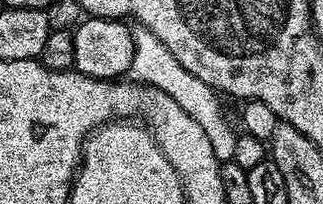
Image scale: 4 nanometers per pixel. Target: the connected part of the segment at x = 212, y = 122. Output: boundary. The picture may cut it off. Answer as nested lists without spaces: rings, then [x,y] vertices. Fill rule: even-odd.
[[[136,25],[133,28],[133,41],[135,42],[135,54],[127,73],[128,79],[132,83],[161,89],[169,97],[174,98],[175,102],[179,103],[179,107],[185,110],[205,131],[206,137],[210,139],[211,150],[214,151],[217,160],[232,161],[238,135],[236,131],[233,132],[225,118],[217,90],[207,86],[190,71],[185,70],[179,64],[179,60],[167,49],[167,46],[164,46],[163,42],[143,25]]]

